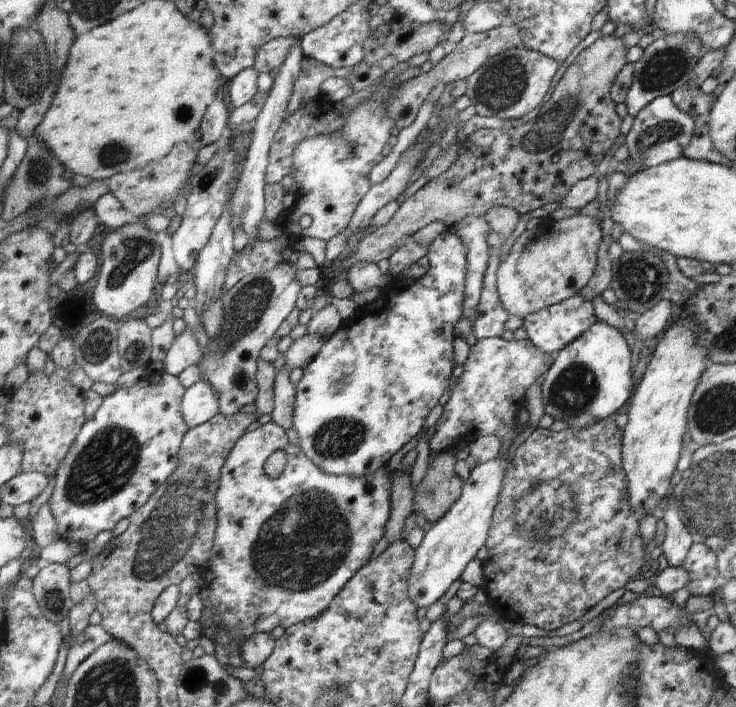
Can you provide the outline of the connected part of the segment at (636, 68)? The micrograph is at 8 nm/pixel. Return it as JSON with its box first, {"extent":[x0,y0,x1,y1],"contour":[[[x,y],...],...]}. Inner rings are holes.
{"extent":[625,34,709,116],"contour":[[[667,34],[661,40],[655,40],[653,44],[649,44],[641,58],[633,64],[633,84],[627,90],[627,98],[625,98],[625,106],[627,106],[627,114],[629,116],[637,116],[645,106],[649,106],[655,98],[661,96],[671,96],[677,88],[689,84],[693,80],[693,72],[697,68],[697,62],[701,60],[703,54],[707,54],[709,48],[705,48],[701,44],[701,40],[697,40],[697,36],[675,36],[675,34]]]}

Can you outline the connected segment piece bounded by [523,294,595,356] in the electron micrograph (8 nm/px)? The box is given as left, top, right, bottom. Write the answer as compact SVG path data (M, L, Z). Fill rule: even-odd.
M579 294L569 300L563 300L561 304L549 306L545 310L539 310L537 314L529 314L523 318L523 330L527 332L527 340L531 340L533 346L547 356L555 356L563 346L575 342L591 324L595 324L591 302L581 300Z

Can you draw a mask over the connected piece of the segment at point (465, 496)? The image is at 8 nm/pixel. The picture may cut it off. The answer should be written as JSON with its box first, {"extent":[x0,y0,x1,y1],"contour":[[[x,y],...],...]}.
{"extent":[409,454,509,608],"contour":[[[503,454],[503,456],[497,456],[495,460],[489,460],[489,462],[475,466],[471,470],[469,478],[461,486],[459,500],[455,504],[451,504],[447,514],[427,530],[421,546],[417,548],[417,560],[415,560],[413,576],[409,580],[411,600],[419,608],[421,606],[427,608],[427,606],[435,604],[441,598],[441,594],[455,580],[461,580],[461,574],[465,572],[467,564],[475,558],[477,550],[481,546],[485,546],[485,542],[489,538],[491,516],[493,516],[495,504],[497,504],[499,494],[501,494],[505,470],[509,466],[507,456],[509,454]]]}

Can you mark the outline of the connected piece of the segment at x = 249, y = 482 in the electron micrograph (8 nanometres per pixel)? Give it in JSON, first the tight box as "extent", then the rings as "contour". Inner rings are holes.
{"extent":[199,420,393,666],"contour":[[[263,420],[263,424],[255,432],[247,432],[243,436],[243,440],[239,440],[239,444],[235,446],[235,450],[231,452],[231,456],[227,460],[227,466],[223,468],[221,488],[219,488],[219,496],[217,496],[217,500],[219,500],[219,532],[217,532],[217,538],[215,538],[215,548],[211,552],[211,560],[207,560],[207,564],[201,570],[201,578],[203,578],[205,584],[201,586],[201,592],[199,592],[199,598],[203,602],[203,610],[209,608],[209,610],[215,612],[215,628],[219,628],[219,630],[217,630],[217,638],[213,640],[213,644],[215,644],[215,658],[219,658],[221,664],[229,666],[227,650],[231,646],[231,640],[229,640],[231,632],[235,632],[235,630],[239,632],[235,644],[241,650],[243,644],[251,636],[255,636],[255,634],[269,634],[277,626],[287,630],[287,628],[297,626],[297,624],[301,624],[305,620],[315,620],[315,618],[323,616],[323,612],[335,602],[335,598],[345,590],[345,586],[355,578],[355,574],[361,572],[371,562],[371,556],[373,556],[377,544],[383,540],[383,536],[387,536],[387,524],[389,524],[389,520],[393,516],[393,476],[391,476],[391,468],[393,466],[385,466],[385,468],[381,468],[379,472],[375,472],[373,476],[367,476],[367,478],[331,476],[323,468],[313,464],[313,460],[303,452],[301,446],[293,446],[289,442],[289,438],[287,438],[285,428],[279,426],[273,420]],[[275,450],[285,450],[285,454],[287,454],[287,466],[285,466],[283,474],[277,480],[271,480],[265,474],[263,466],[265,466],[267,458]]]}

